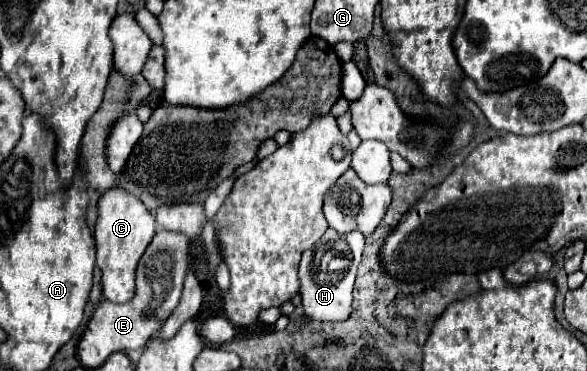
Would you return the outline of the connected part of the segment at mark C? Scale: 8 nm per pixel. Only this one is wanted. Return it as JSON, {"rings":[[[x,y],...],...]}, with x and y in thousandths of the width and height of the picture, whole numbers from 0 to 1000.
{"rings":[[[187,507],[170,528],[164,593],[164,712],[174,728],[174,803],[194,819],[215,819],[232,792],[232,722],[249,679],[249,663],[266,631],[262,577],[252,571],[235,534],[211,523],[204,507]]]}

